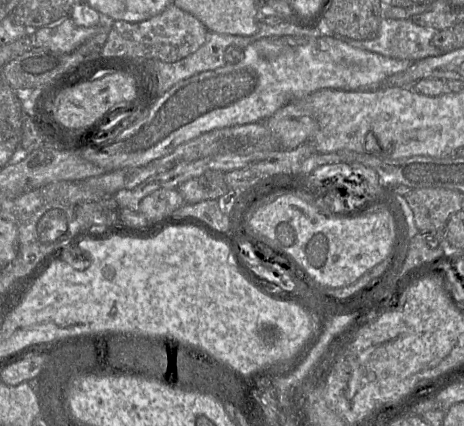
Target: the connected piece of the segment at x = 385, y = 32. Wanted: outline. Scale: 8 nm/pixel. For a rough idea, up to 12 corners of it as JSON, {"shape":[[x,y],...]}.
{"shape":[[383,16],[375,38],[343,41],[414,62],[441,55],[437,31]]}

